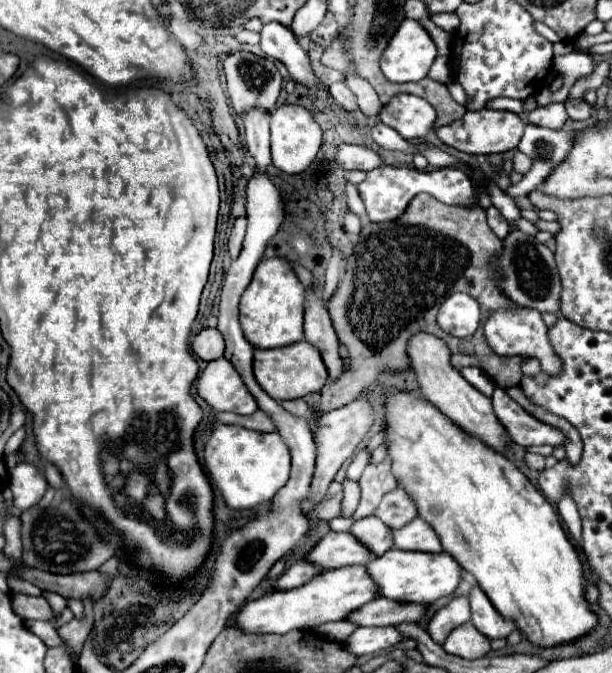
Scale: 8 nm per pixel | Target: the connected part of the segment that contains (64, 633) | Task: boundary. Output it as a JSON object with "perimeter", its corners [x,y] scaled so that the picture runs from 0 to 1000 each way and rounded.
{"perimeter":[[[137,895],[137,918],[121,918],[111,927],[105,927],[101,933],[95,933],[95,942],[108,951],[111,960],[118,960],[127,972],[134,966],[134,957],[141,951],[141,945],[150,936],[150,895]]]}

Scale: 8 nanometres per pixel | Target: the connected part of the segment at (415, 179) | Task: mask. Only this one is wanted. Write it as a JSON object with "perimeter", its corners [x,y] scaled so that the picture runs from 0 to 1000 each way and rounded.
{"perimeter":[[[624,247],[618,253],[598,256],[598,267],[585,273],[588,291],[598,303],[605,330],[644,330],[644,324],[663,315],[663,306],[686,285],[706,288],[722,303],[765,303],[771,297],[771,270],[748,250],[719,250],[709,256],[686,256],[670,247]]]}

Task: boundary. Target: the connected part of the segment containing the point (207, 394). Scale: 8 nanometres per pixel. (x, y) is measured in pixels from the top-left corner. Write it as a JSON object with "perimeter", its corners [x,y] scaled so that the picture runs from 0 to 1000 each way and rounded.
{"perimeter":[[[369,532],[340,538],[324,562],[320,582],[346,603],[350,612],[415,615],[422,609],[415,588]]]}

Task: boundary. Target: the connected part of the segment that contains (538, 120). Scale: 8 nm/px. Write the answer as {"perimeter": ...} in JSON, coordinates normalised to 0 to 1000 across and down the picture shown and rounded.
{"perimeter":[[[918,152],[879,158],[873,166],[863,169],[863,181],[879,184],[879,187],[892,187],[892,190],[902,190],[902,193],[915,193],[925,178],[928,178],[928,169],[925,169],[925,160],[922,160]]]}

